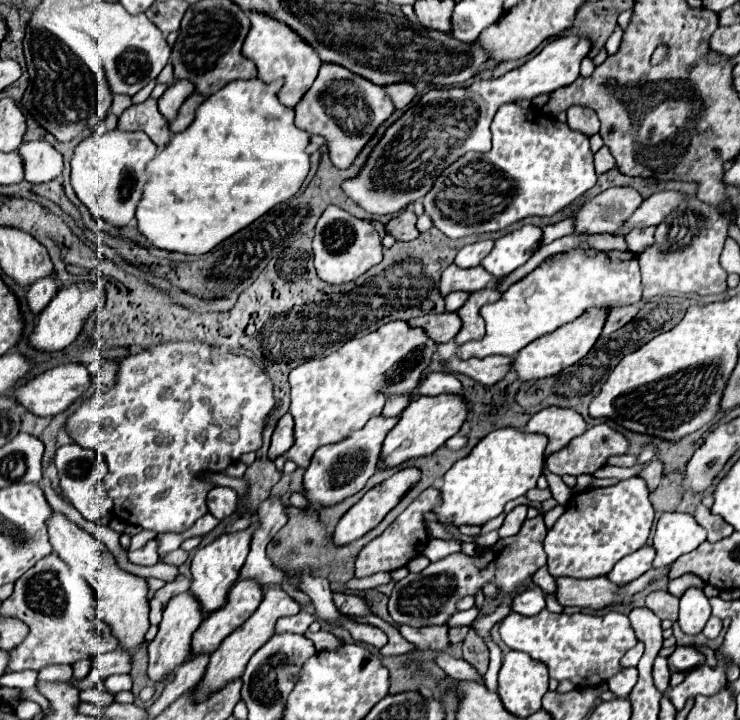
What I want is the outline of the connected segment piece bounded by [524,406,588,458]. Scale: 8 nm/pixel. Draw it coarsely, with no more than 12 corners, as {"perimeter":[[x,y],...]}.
{"perimeter":[[544,408],[524,432],[548,436],[544,456],[586,432],[576,410]]}

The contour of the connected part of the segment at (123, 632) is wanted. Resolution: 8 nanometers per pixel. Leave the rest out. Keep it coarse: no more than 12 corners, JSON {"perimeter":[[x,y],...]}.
{"perimeter":[[56,512],[54,552],[96,590],[98,618],[136,650],[150,626],[146,580]]}

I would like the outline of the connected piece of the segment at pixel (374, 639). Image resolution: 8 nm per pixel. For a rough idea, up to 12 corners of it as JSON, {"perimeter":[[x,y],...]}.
{"perimeter":[[346,622],[354,642],[382,648],[386,634],[374,626]]}

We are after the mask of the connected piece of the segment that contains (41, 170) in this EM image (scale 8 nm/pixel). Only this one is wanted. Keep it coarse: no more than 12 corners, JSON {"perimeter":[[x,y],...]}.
{"perimeter":[[24,142],[24,180],[50,182],[62,174],[62,154],[48,142]]}

